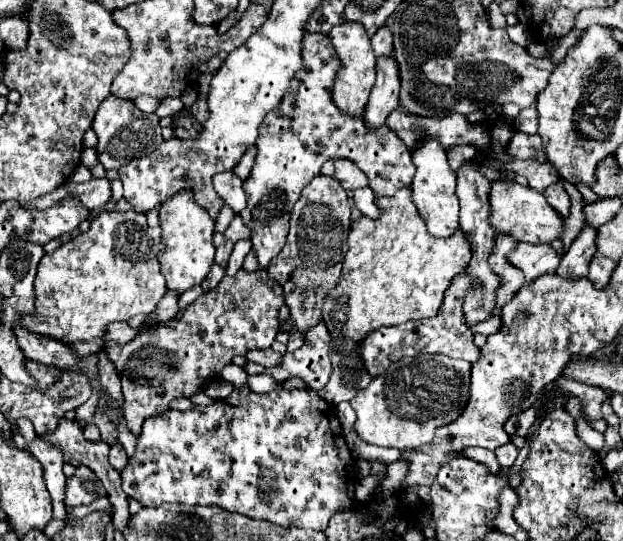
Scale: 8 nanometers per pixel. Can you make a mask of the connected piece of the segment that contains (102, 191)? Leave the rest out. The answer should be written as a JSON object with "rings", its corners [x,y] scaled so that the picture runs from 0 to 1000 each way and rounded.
{"rings":[[[146,331],[140,338],[120,338],[108,335],[98,342],[85,360],[72,360],[72,368],[56,368],[53,375],[43,375],[40,383],[56,383],[56,386],[75,386],[88,379],[95,368],[101,368],[111,357],[124,357],[130,364],[130,375],[143,386],[162,386],[175,368],[178,368],[178,335],[175,331]]]}

